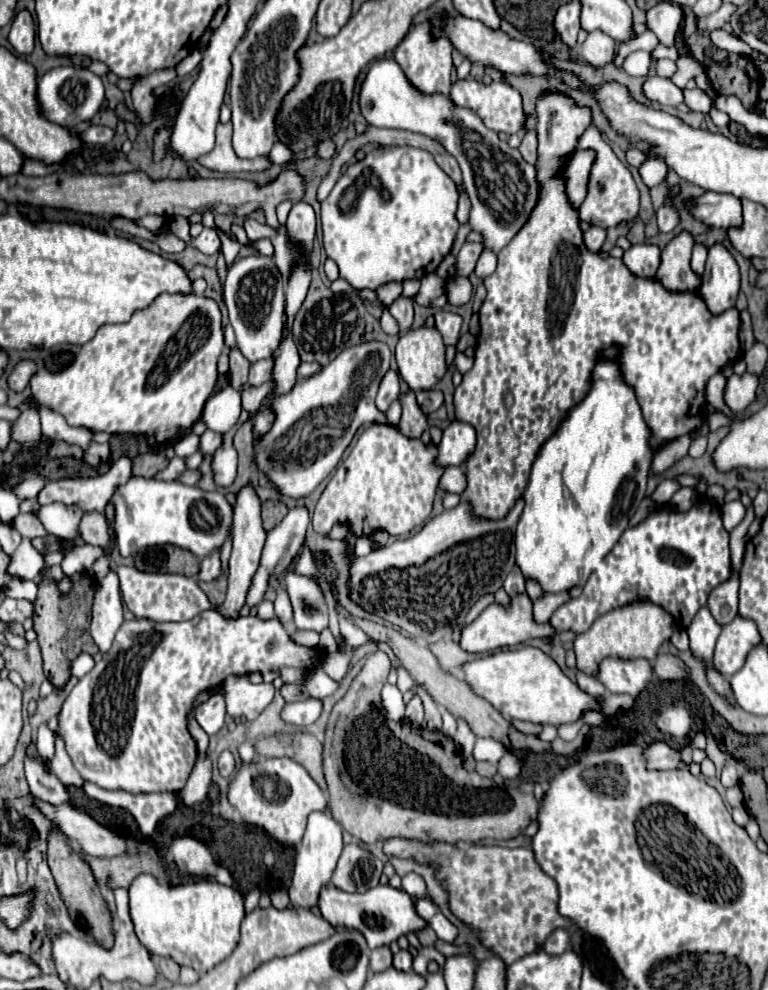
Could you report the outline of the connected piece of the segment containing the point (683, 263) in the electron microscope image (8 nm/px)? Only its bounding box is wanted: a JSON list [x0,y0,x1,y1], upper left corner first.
[655,232,701,292]

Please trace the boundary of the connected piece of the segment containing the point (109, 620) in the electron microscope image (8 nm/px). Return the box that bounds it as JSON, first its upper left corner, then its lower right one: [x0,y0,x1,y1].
[91,574,123,654]

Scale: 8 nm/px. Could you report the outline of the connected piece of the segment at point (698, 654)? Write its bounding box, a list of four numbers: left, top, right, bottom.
[687,608,721,662]

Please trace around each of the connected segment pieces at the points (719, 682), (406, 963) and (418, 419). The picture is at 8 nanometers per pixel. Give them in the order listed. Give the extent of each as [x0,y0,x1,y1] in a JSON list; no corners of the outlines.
[[707,664,733,702],[393,950,411,972],[399,394,427,438]]

